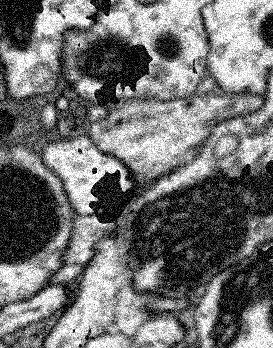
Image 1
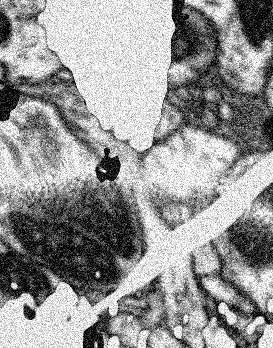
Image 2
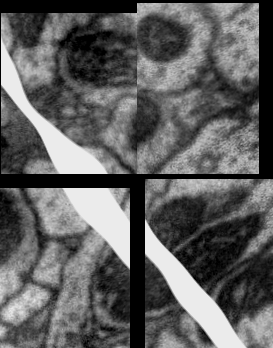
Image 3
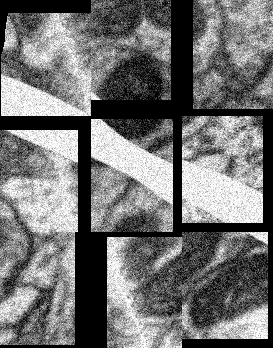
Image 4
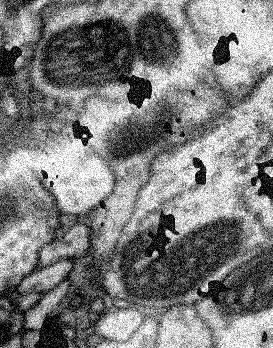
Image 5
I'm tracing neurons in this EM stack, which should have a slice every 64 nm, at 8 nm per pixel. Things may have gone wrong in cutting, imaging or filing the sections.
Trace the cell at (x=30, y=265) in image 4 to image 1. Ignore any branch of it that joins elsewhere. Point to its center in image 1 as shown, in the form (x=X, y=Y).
(x=89, y=229)

